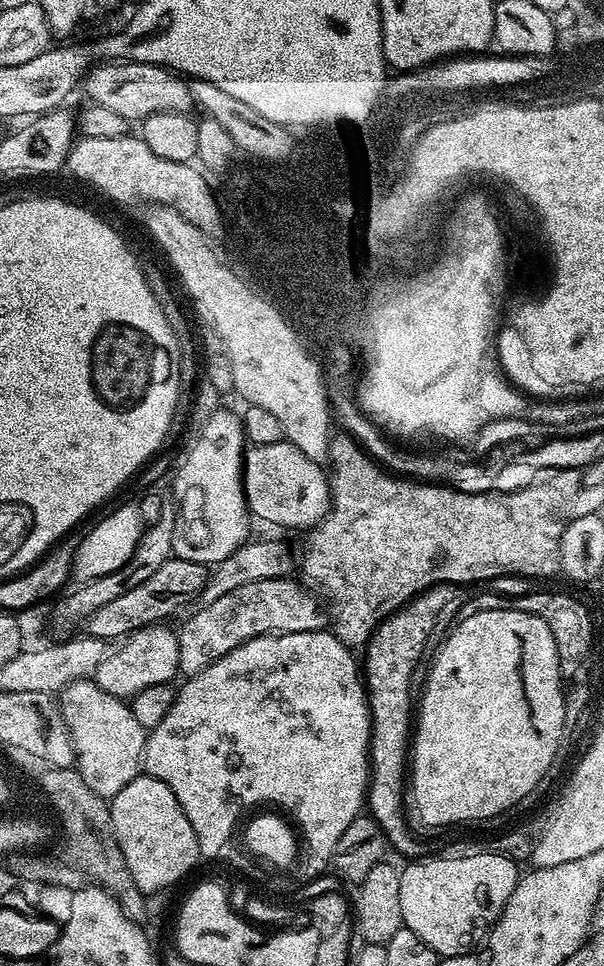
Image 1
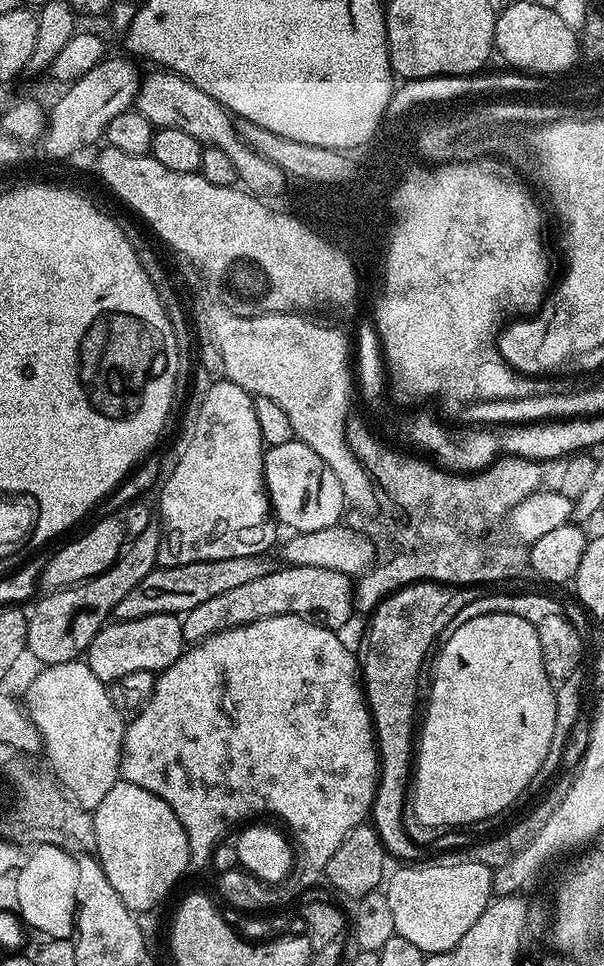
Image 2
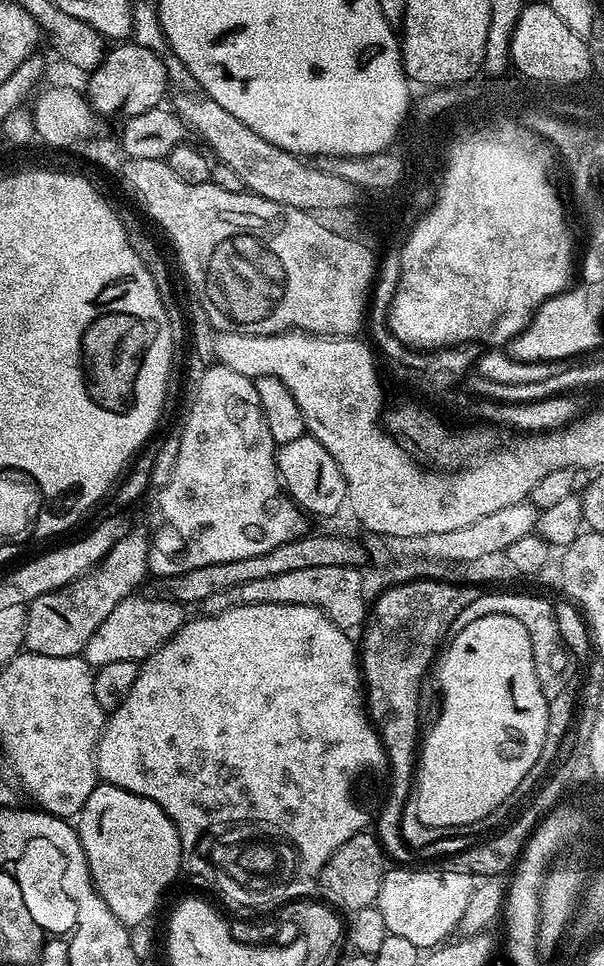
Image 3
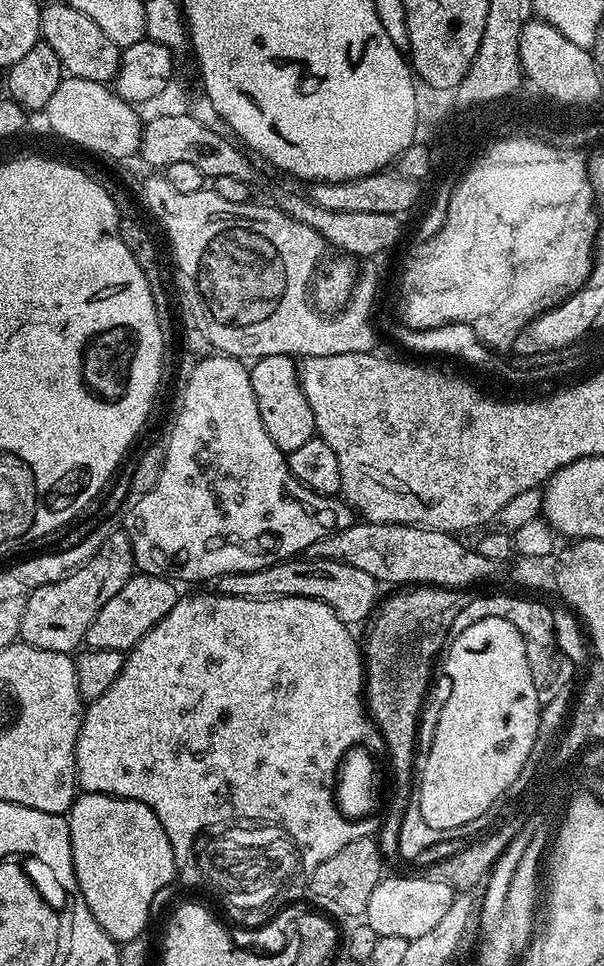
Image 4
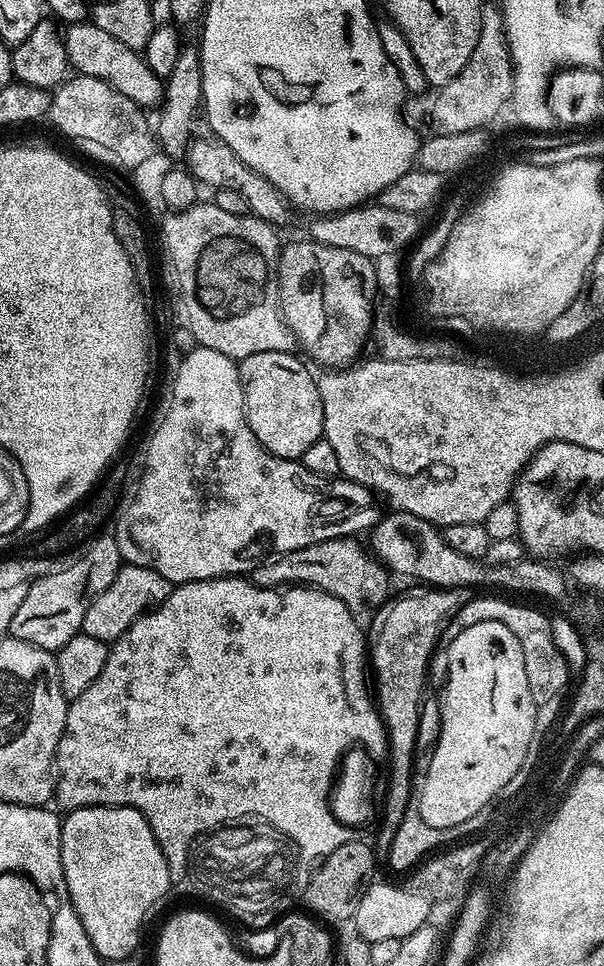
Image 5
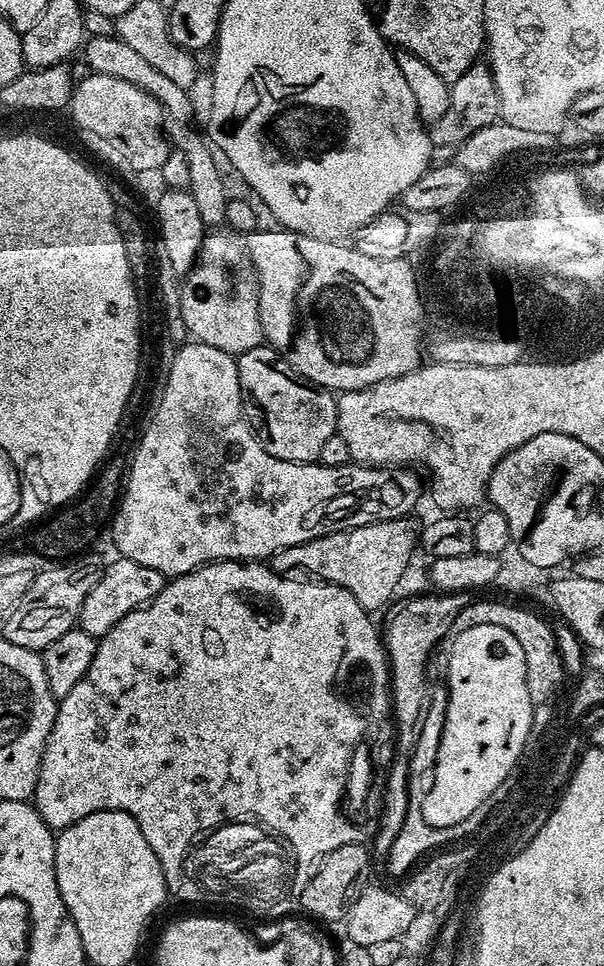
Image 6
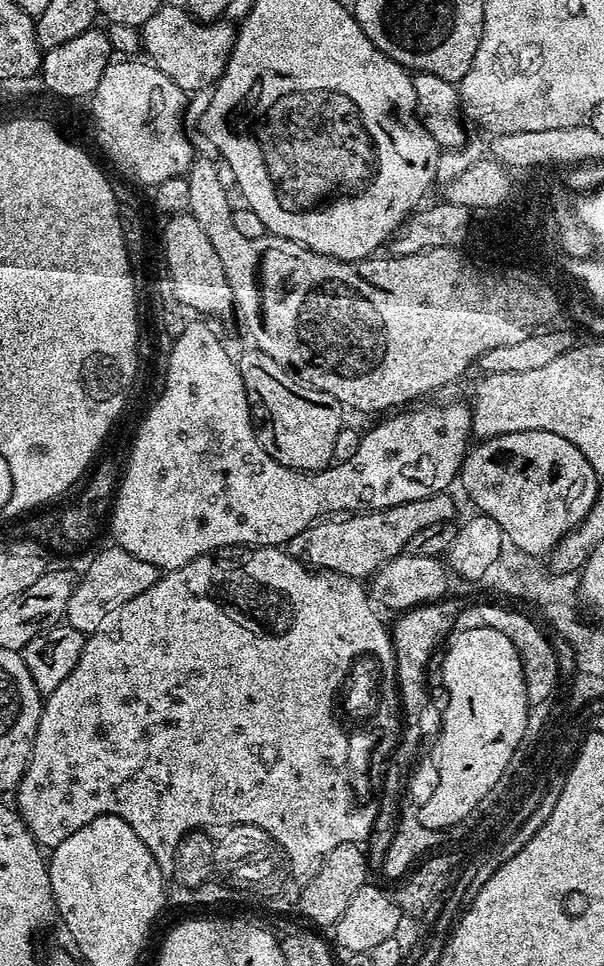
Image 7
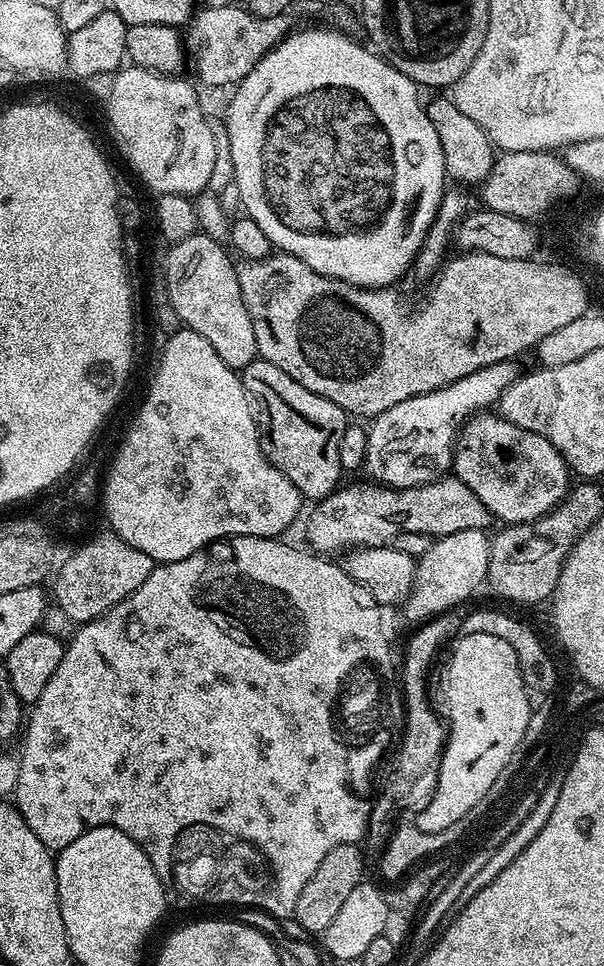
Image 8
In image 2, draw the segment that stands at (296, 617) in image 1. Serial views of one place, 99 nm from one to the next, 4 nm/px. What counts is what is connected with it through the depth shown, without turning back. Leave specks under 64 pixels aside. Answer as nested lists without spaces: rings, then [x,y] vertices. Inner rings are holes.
[[[292,565],[273,567],[270,574],[262,574],[255,582],[245,582],[244,585],[230,590],[227,594],[218,594],[202,602],[202,606],[194,606],[194,610],[183,613],[184,638],[188,642],[199,642],[227,628],[237,628],[250,622],[258,622],[271,616],[302,616],[315,620],[325,628],[341,630],[348,624],[348,619],[354,616],[354,580],[353,577],[342,574],[338,570],[323,569],[321,566]]]

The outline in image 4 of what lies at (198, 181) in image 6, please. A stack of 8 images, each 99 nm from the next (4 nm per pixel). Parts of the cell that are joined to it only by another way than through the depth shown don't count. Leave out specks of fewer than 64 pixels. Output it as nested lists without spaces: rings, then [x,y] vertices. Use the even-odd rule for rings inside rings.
[[[67,2],[60,4],[44,4],[40,10],[40,34],[43,43],[58,54],[58,62],[63,66],[68,76],[86,78],[90,82],[108,84],[115,81],[116,72],[120,68],[119,48],[106,34],[102,34],[102,29],[98,27],[98,22],[86,18],[79,10],[74,10]]]

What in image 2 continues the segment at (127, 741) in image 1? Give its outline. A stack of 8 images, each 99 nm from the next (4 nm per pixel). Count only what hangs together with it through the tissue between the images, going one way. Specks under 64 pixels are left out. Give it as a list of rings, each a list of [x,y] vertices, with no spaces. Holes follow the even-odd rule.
[[[83,659],[50,664],[39,670],[41,672],[29,682],[28,693],[22,700],[28,709],[28,717],[40,731],[43,759],[77,804],[95,810],[98,802],[106,798],[110,786],[121,779],[125,713],[119,712],[114,702],[110,702],[108,684],[100,680]]]

